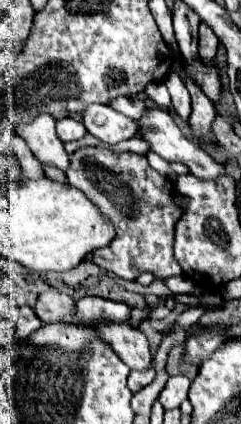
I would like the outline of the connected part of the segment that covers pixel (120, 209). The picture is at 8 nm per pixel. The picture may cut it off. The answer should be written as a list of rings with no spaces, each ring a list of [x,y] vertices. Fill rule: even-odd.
[[[84,146],[70,154],[70,166],[66,170],[68,182],[88,194],[116,226],[116,238],[92,256],[102,270],[114,272],[124,280],[136,280],[142,272],[152,272],[162,280],[182,274],[180,264],[172,258],[172,226],[182,210],[172,202],[174,184],[162,178],[148,164],[146,156]]]

